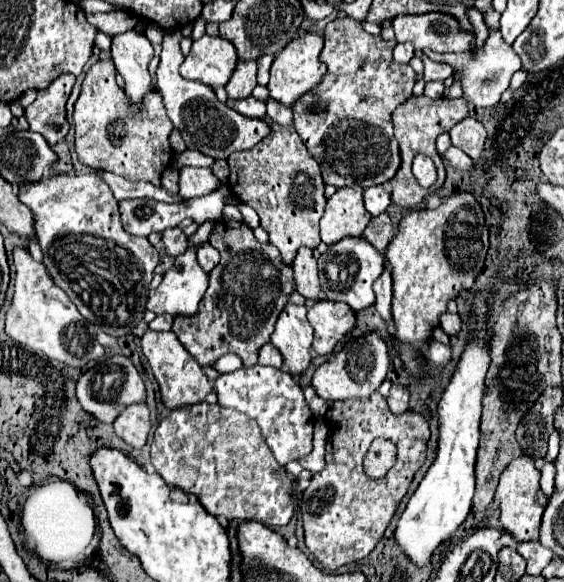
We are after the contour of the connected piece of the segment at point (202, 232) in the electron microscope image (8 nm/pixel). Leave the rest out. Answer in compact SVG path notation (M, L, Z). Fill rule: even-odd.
M214 222L200 224L198 232L194 236L190 236L188 250L176 258L174 266L164 274L164 280L160 282L160 286L150 294L148 306L146 306L148 310L152 310L154 314L172 314L172 316L194 316L198 312L198 304L200 304L200 300L208 288L208 274L200 268L200 264L196 260L194 246L200 242L208 241L212 226L214 226Z

